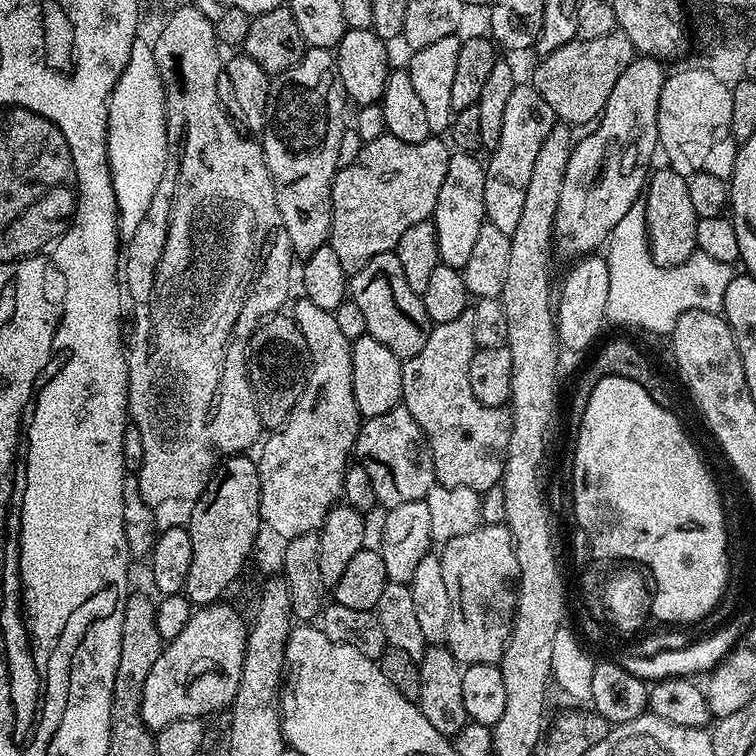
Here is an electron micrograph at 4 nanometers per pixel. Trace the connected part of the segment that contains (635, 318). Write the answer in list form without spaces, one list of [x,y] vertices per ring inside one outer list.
[[[643,199],[636,200],[630,210],[614,226],[606,241],[606,259],[610,266],[610,299],[606,301],[608,320],[657,332],[667,337],[674,330],[678,318],[690,310],[720,312],[724,307],[726,286],[734,275],[733,265],[706,258],[700,251],[693,252],[686,262],[673,268],[663,268],[652,261],[648,249],[648,231]]]

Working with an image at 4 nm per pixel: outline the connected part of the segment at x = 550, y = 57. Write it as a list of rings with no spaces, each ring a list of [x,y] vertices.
[[[622,31],[611,32],[602,38],[577,38],[566,42],[566,46],[558,46],[558,50],[547,53],[541,59],[544,61],[533,70],[530,83],[538,90],[538,94],[542,94],[542,98],[546,98],[557,121],[569,126],[591,125],[603,113],[610,98],[610,90],[614,90],[614,82],[618,82],[622,70],[626,70],[633,59],[632,43]]]

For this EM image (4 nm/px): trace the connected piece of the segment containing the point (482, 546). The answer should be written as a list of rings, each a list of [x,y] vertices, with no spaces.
[[[481,523],[479,528],[470,530],[458,538],[450,538],[439,549],[442,562],[442,579],[450,593],[450,622],[446,646],[454,654],[457,664],[499,664],[504,657],[504,648],[512,633],[512,618],[516,615],[516,586],[520,571],[516,547],[507,524]]]

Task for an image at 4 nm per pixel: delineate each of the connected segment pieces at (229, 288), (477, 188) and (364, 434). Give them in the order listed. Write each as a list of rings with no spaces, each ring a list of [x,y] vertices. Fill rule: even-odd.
[[[179,6],[179,7],[178,7],[178,8],[176,8],[176,9],[174,9],[174,10],[173,10],[173,11],[172,11],[172,12],[171,12],[171,13],[170,13],[170,15],[169,15],[169,16],[168,16],[168,17],[167,17],[167,19],[168,19],[168,21],[166,21],[166,22],[165,22],[165,24],[164,24],[164,29],[162,29],[162,30],[161,30],[161,32],[160,32],[160,33],[158,33],[158,34],[157,34],[157,36],[156,36],[156,40],[155,40],[155,39],[154,39],[154,43],[153,43],[153,44],[152,44],[152,49],[153,49],[153,50],[154,50],[154,58],[155,58],[155,59],[156,59],[156,61],[157,61],[157,62],[158,62],[158,70],[159,70],[159,71],[160,71],[160,77],[161,77],[161,78],[162,78],[162,82],[163,82],[163,83],[164,83],[164,101],[165,101],[165,102],[166,102],[166,110],[167,110],[167,111],[168,111],[168,142],[169,142],[169,145],[172,145],[172,146],[175,146],[175,148],[174,148],[174,155],[175,155],[175,157],[176,157],[176,165],[177,165],[177,166],[178,166],[178,178],[177,178],[177,179],[176,179],[176,181],[174,181],[174,183],[175,183],[175,185],[176,185],[176,189],[175,189],[175,190],[174,190],[174,202],[173,202],[173,203],[172,203],[172,213],[171,213],[171,214],[170,214],[170,230],[169,230],[169,231],[168,231],[168,233],[167,233],[167,234],[166,234],[166,246],[165,246],[165,247],[164,247],[164,249],[163,249],[163,250],[162,250],[162,258],[161,258],[161,259],[160,259],[160,261],[159,261],[159,262],[158,262],[158,270],[157,270],[157,271],[156,271],[156,277],[155,277],[155,278],[154,278],[154,290],[153,290],[153,291],[152,291],[152,305],[151,305],[151,306],[150,306],[150,314],[151,314],[151,315],[152,315],[152,330],[151,330],[151,333],[150,333],[150,339],[152,339],[152,349],[150,349],[150,350],[149,350],[149,352],[148,352],[148,357],[146,357],[146,358],[145,358],[145,360],[140,360],[140,361],[138,361],[138,362],[137,362],[137,364],[136,364],[136,361],[135,361],[135,362],[132,362],[132,363],[129,363],[129,365],[128,365],[128,414],[129,414],[129,417],[130,417],[130,420],[131,420],[131,423],[134,423],[134,424],[136,424],[136,425],[137,425],[137,426],[138,426],[138,430],[139,430],[139,431],[140,431],[140,433],[141,433],[141,434],[142,434],[142,454],[143,454],[143,455],[144,455],[144,464],[143,464],[143,465],[142,465],[142,466],[141,466],[141,468],[140,468],[140,471],[139,471],[139,473],[138,473],[138,486],[139,486],[139,487],[140,487],[140,489],[141,489],[141,490],[142,490],[142,498],[143,498],[143,499],[144,499],[144,501],[146,501],[146,503],[147,503],[147,504],[151,504],[151,505],[153,505],[153,506],[159,506],[159,504],[164,504],[164,503],[166,503],[166,502],[167,502],[167,500],[188,500],[188,501],[187,501],[187,502],[192,502],[192,501],[195,501],[195,499],[196,499],[196,497],[197,497],[197,496],[200,496],[200,495],[202,495],[202,493],[204,493],[204,488],[205,488],[205,486],[207,486],[207,484],[208,484],[208,479],[210,479],[210,477],[211,477],[211,476],[212,476],[212,474],[213,474],[213,471],[214,471],[214,469],[215,469],[215,468],[216,468],[216,467],[217,467],[217,464],[218,464],[218,455],[217,455],[217,456],[216,456],[216,452],[224,452],[224,453],[220,453],[220,454],[244,454],[244,453],[247,453],[247,452],[248,452],[248,451],[249,451],[249,449],[248,449],[248,447],[250,447],[250,446],[251,446],[251,444],[252,444],[252,443],[254,443],[254,442],[255,442],[255,440],[256,440],[256,439],[258,439],[258,440],[257,440],[257,441],[259,441],[259,440],[260,440],[260,439],[261,439],[261,436],[260,436],[260,432],[261,432],[261,433],[262,433],[262,425],[261,425],[261,422],[260,422],[260,419],[259,419],[259,418],[258,418],[258,410],[257,410],[257,409],[256,409],[256,403],[255,403],[255,402],[254,402],[254,394],[253,394],[253,393],[252,393],[252,387],[251,387],[251,386],[250,386],[250,382],[249,382],[249,381],[248,381],[248,340],[249,340],[249,339],[250,339],[250,337],[251,337],[251,336],[252,336],[252,334],[253,334],[253,332],[255,332],[255,331],[256,331],[256,329],[257,329],[257,327],[258,327],[258,325],[259,325],[259,324],[260,324],[260,323],[261,323],[261,321],[263,321],[263,320],[264,320],[264,319],[265,319],[265,318],[267,318],[267,317],[269,317],[269,316],[271,316],[271,315],[273,315],[273,314],[276,314],[276,313],[279,313],[279,312],[280,312],[280,311],[281,311],[281,309],[283,309],[283,308],[280,308],[280,307],[282,307],[282,306],[283,306],[283,304],[284,304],[284,303],[286,303],[286,304],[285,304],[285,305],[287,305],[287,304],[288,304],[288,303],[289,303],[289,300],[288,300],[288,279],[290,279],[290,278],[291,278],[291,276],[292,276],[292,260],[293,260],[293,261],[294,261],[294,253],[293,253],[293,250],[292,250],[292,247],[291,247],[291,246],[290,246],[290,238],[289,238],[289,237],[288,237],[288,235],[287,235],[287,234],[286,234],[286,226],[282,226],[282,214],[278,214],[278,202],[277,202],[277,201],[276,201],[276,199],[275,199],[275,198],[274,198],[274,182],[273,182],[273,181],[272,181],[272,179],[271,179],[271,178],[270,178],[270,170],[269,170],[269,169],[268,169],[268,167],[267,167],[267,166],[266,166],[266,158],[265,158],[265,157],[264,157],[264,149],[263,149],[263,147],[261,147],[261,145],[260,145],[260,144],[259,144],[259,143],[257,143],[257,141],[256,141],[256,144],[255,144],[255,142],[254,142],[254,141],[252,141],[252,140],[247,140],[247,138],[248,138],[248,139],[252,139],[252,138],[249,138],[249,137],[248,137],[248,136],[247,136],[247,135],[245,135],[245,133],[244,133],[244,132],[243,132],[243,131],[241,131],[241,129],[240,129],[240,128],[239,128],[239,127],[237,127],[237,125],[236,125],[236,124],[235,124],[235,123],[234,123],[234,120],[233,120],[233,117],[232,117],[232,116],[231,116],[231,115],[230,115],[230,112],[229,112],[229,109],[228,109],[228,108],[227,108],[227,107],[226,107],[226,104],[225,104],[225,108],[226,108],[226,109],[224,109],[224,104],[223,104],[223,102],[222,102],[222,101],[220,101],[220,84],[221,84],[221,88],[222,88],[222,56],[221,56],[221,60],[220,60],[220,52],[222,52],[222,48],[221,48],[221,45],[220,45],[220,44],[218,44],[218,43],[217,43],[217,38],[216,38],[216,34],[215,34],[215,26],[214,26],[214,22],[213,22],[213,21],[212,21],[212,20],[211,20],[211,18],[210,18],[210,17],[209,17],[209,16],[208,16],[208,15],[206,15],[206,13],[204,13],[204,12],[203,12],[203,11],[202,11],[202,10],[198,10],[198,9],[197,9],[197,8],[196,8],[196,7],[194,7],[194,6],[188,6],[188,8],[186,8],[186,6]]]
[[[453,151],[448,157],[446,179],[442,190],[438,190],[438,202],[432,211],[432,225],[438,234],[438,254],[440,262],[451,268],[461,270],[470,262],[470,253],[474,250],[478,230],[486,223],[486,178],[485,165],[476,161],[471,152]]]
[[[403,406],[386,410],[386,414],[369,416],[361,423],[354,456],[359,464],[366,466],[366,475],[374,485],[377,505],[385,509],[402,506],[402,502],[418,502],[437,484],[424,432],[418,422],[414,422],[414,414]]]

